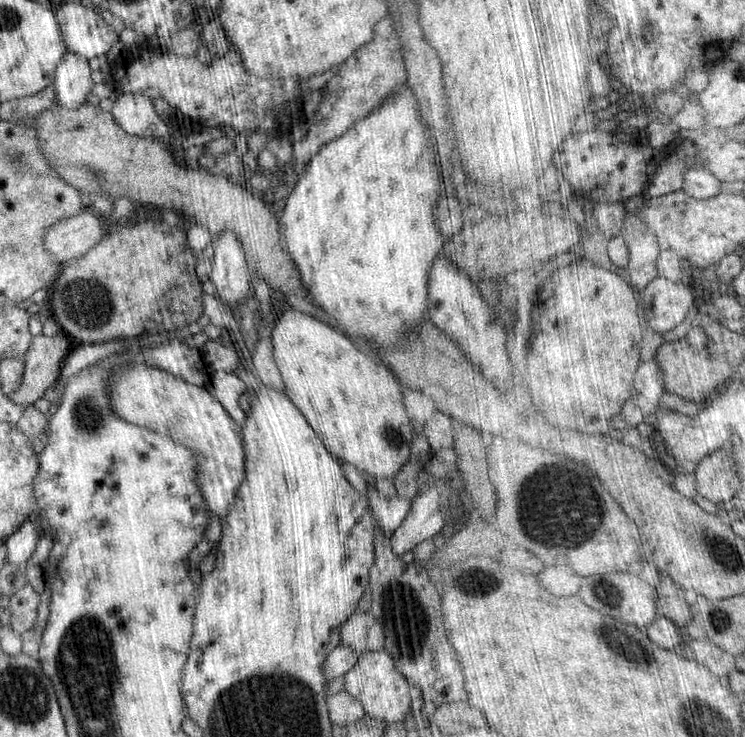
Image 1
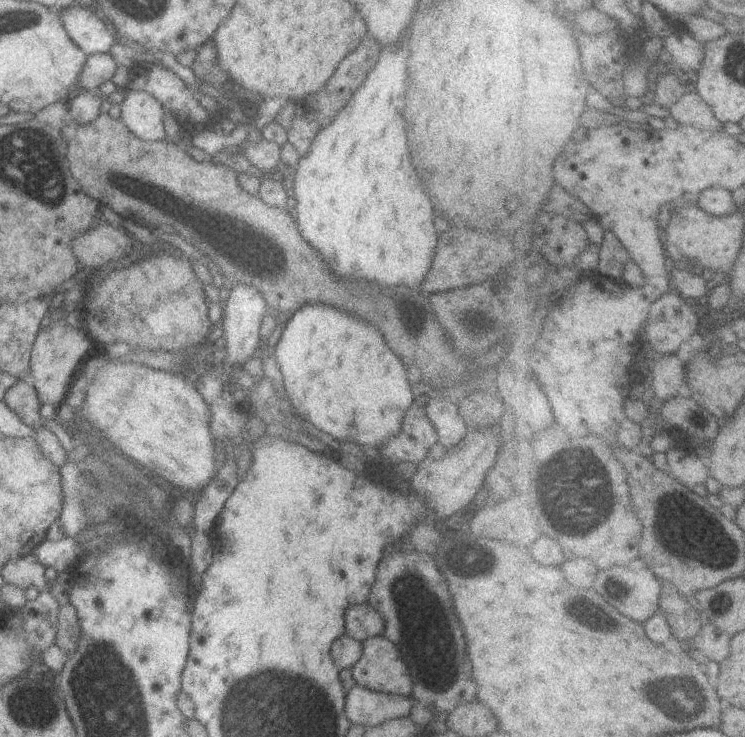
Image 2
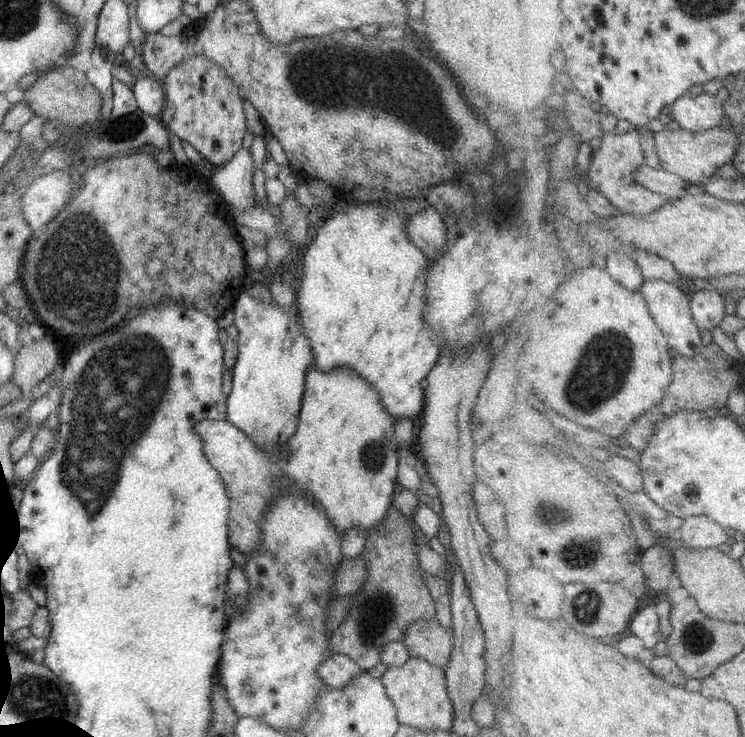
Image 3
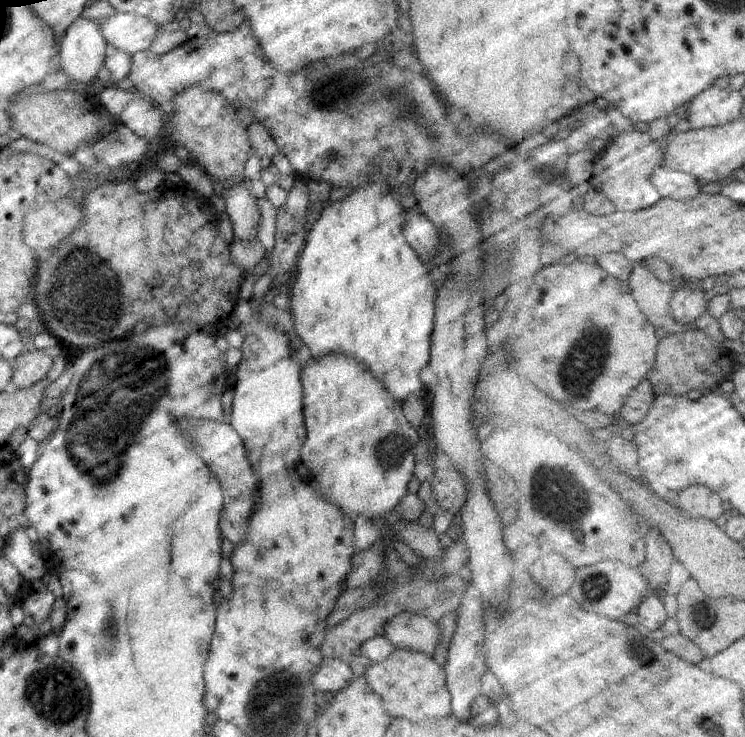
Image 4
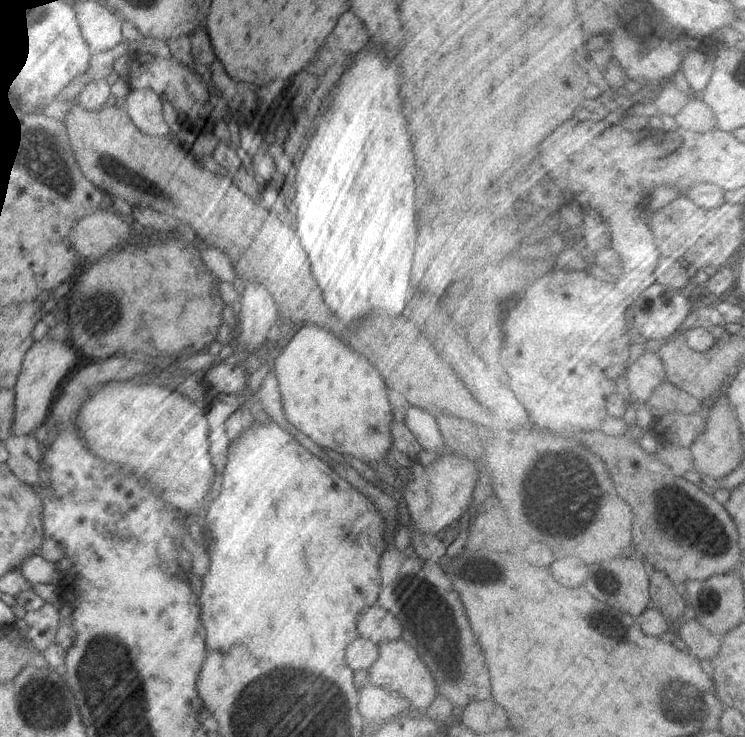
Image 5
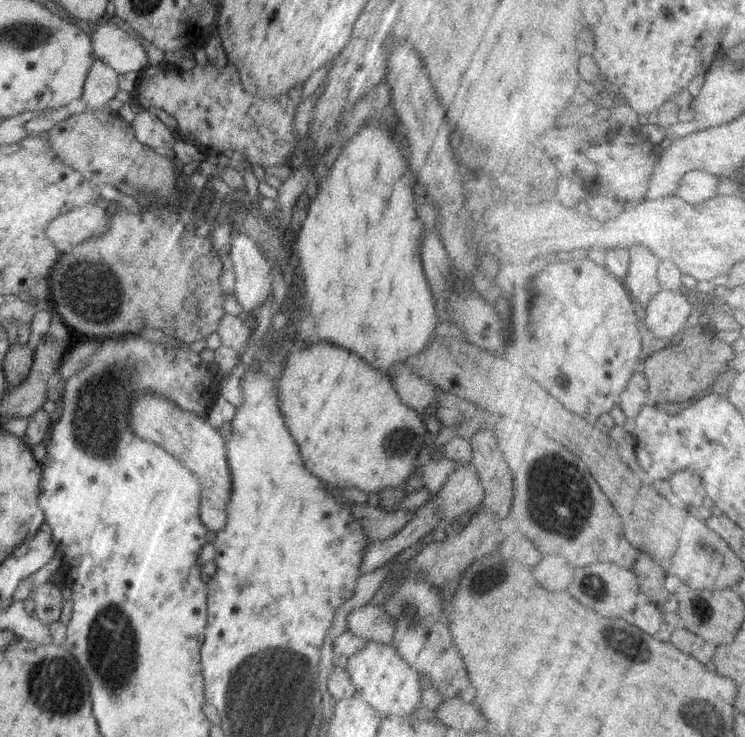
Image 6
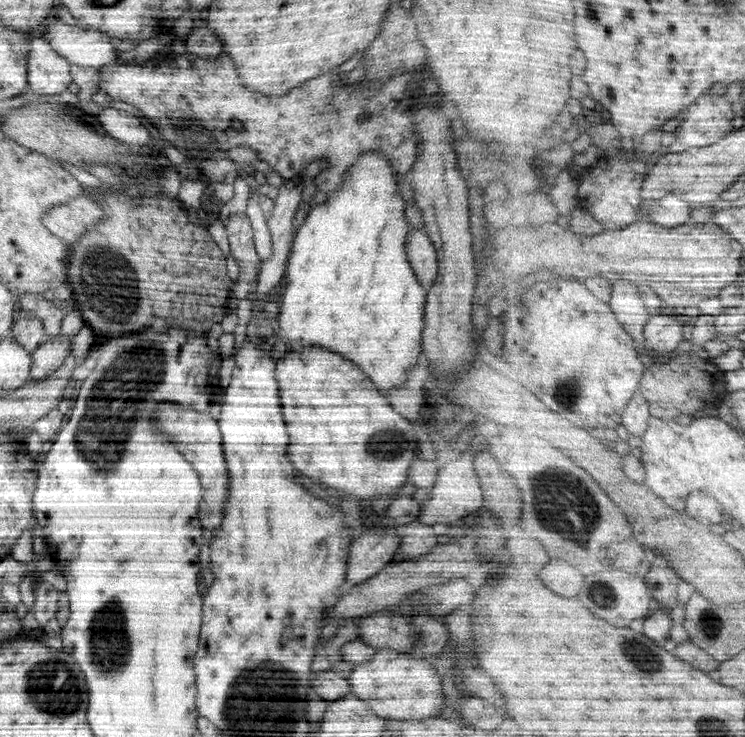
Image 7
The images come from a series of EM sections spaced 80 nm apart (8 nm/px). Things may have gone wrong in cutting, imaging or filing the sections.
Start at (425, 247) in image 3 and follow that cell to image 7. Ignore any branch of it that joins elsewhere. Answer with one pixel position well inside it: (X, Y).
(422, 256)

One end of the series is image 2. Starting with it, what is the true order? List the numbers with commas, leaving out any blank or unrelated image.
2, 5, 1, 6, 7, 4, 3

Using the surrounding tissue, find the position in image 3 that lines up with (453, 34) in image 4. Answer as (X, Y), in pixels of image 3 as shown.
(459, 25)

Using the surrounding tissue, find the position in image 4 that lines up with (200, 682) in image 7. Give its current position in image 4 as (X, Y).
(208, 682)

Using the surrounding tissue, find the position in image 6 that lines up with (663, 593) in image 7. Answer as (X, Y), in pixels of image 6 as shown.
(649, 582)

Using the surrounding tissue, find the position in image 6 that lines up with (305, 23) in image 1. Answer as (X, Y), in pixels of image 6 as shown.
(283, 44)

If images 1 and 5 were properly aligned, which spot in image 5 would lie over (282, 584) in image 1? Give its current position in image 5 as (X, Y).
(284, 577)

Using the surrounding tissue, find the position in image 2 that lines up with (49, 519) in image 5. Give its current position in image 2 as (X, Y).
(66, 496)

